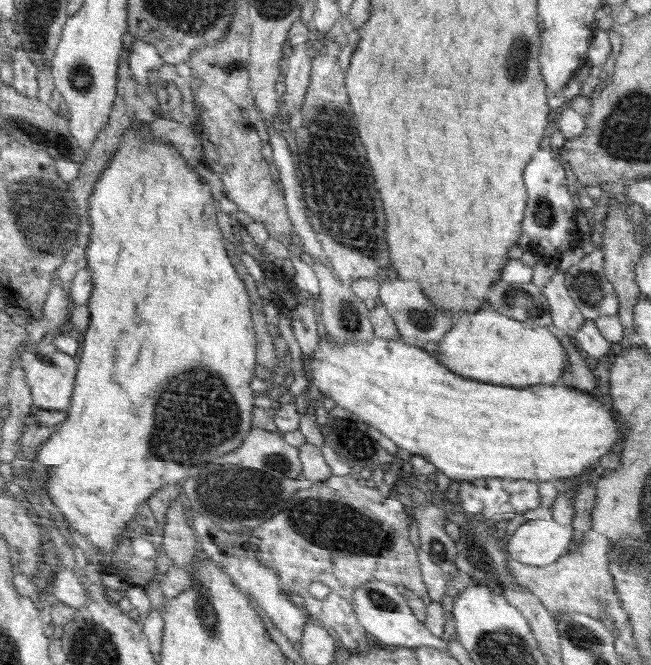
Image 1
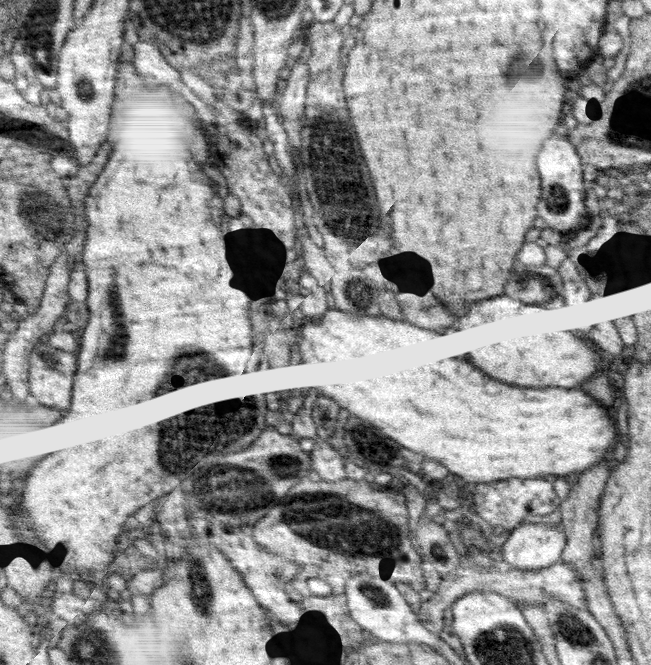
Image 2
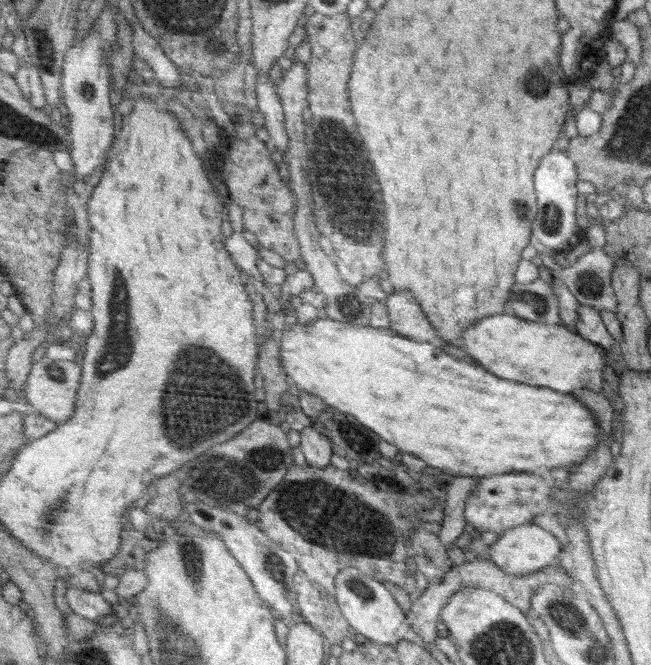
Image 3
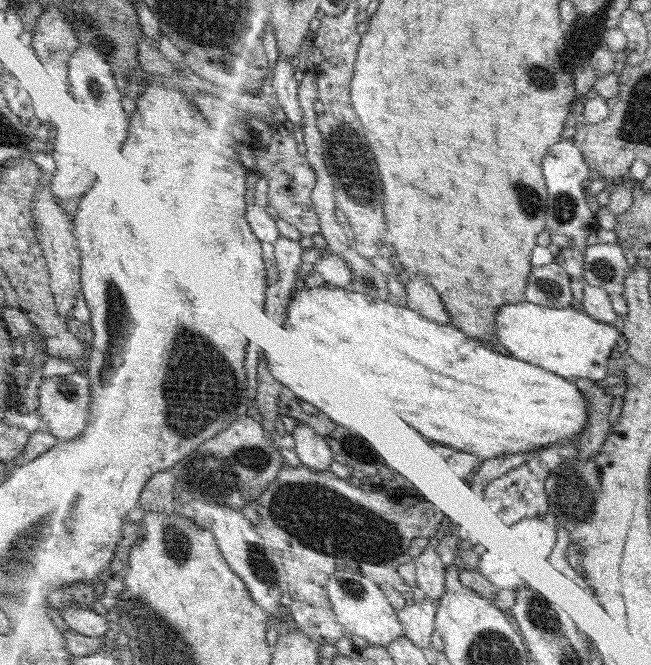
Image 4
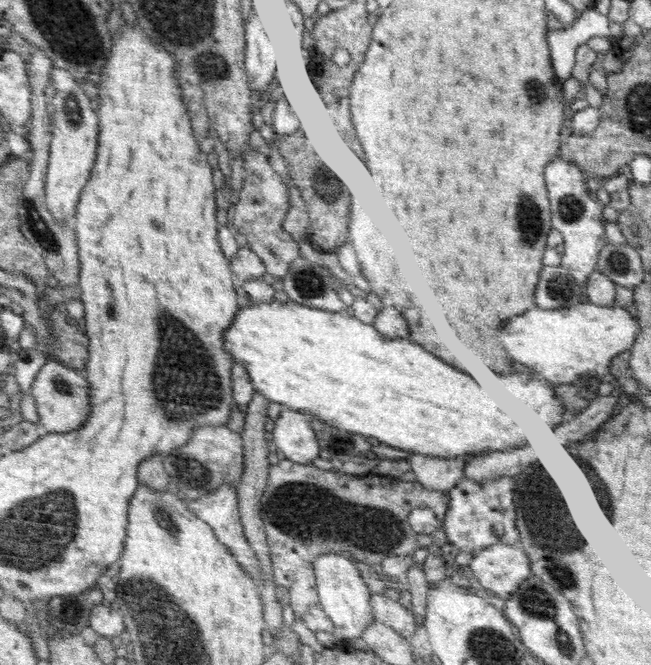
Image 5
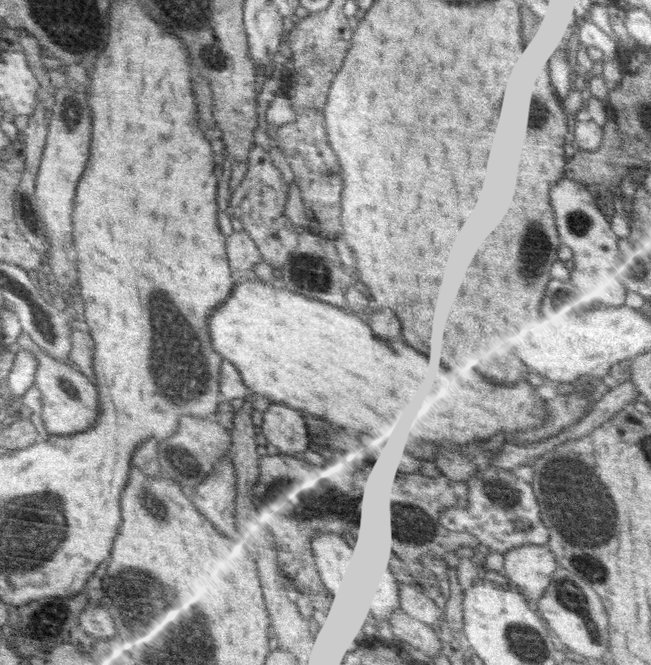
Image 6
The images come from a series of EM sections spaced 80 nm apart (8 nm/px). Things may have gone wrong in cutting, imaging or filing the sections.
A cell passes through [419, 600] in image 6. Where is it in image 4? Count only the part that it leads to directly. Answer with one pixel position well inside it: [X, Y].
[418, 620]

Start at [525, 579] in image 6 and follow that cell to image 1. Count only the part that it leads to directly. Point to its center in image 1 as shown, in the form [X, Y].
[541, 541]

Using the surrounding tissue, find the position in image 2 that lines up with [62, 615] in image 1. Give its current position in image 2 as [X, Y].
[49, 625]

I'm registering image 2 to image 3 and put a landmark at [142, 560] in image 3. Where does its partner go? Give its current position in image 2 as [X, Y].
[148, 561]

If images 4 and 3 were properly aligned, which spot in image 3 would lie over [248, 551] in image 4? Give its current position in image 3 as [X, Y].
[257, 546]

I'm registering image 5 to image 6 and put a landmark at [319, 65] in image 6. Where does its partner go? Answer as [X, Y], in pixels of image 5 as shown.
[341, 59]

